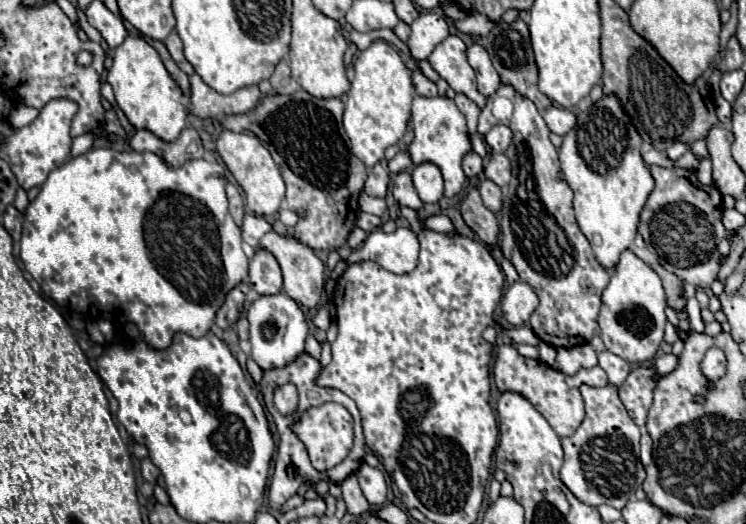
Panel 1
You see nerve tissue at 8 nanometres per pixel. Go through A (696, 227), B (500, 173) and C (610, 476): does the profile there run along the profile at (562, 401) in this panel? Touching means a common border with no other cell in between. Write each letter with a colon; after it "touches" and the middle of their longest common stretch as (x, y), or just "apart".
A: apart
B: apart
C: touches (584, 405)

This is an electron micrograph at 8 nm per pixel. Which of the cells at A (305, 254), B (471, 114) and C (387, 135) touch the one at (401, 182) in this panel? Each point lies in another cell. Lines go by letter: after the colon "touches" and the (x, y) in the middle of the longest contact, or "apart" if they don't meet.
A: apart
B: apart
C: apart

